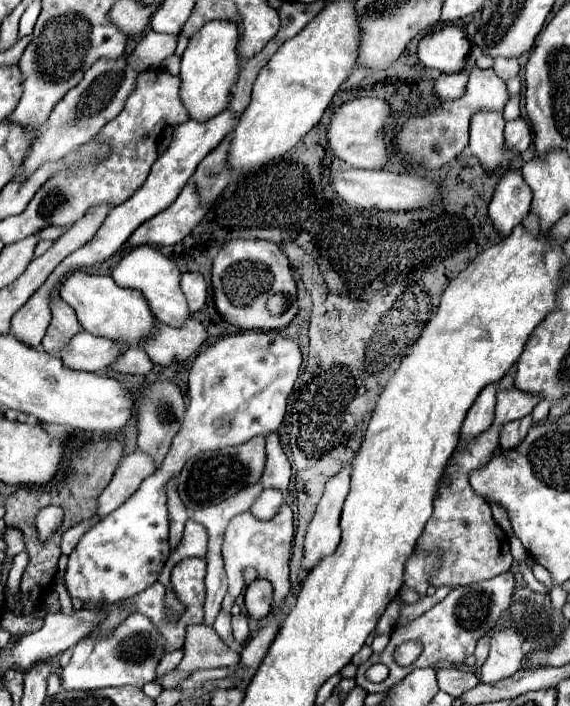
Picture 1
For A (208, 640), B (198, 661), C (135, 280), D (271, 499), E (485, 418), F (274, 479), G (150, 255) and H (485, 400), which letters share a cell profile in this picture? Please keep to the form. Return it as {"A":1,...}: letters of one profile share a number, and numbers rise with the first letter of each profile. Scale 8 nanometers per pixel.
{"A":1,"B":1,"C":2,"D":3,"E":4,"F":5,"G":2,"H":4}

